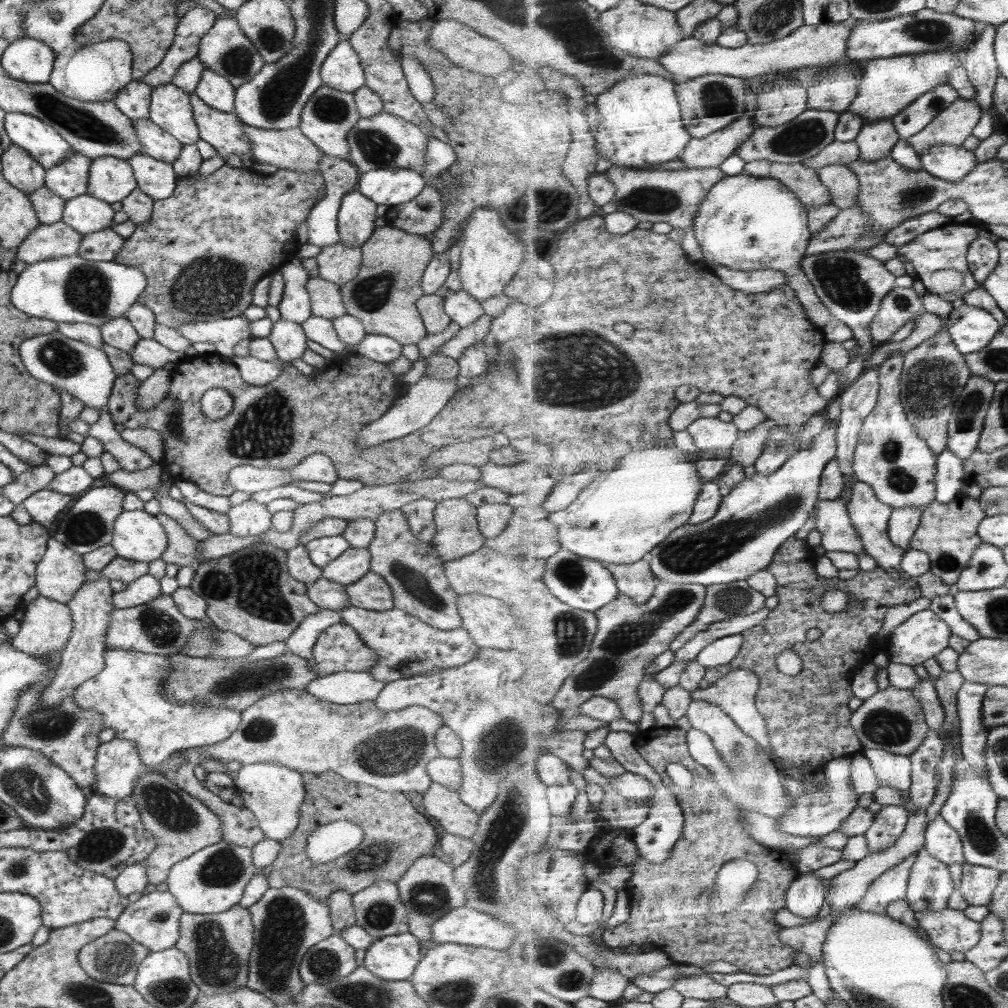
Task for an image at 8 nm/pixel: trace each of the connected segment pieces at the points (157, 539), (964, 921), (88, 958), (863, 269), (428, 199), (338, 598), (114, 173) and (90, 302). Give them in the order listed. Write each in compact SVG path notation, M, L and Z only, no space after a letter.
M144 509L123 510L114 521L114 535L112 535L110 545L116 550L118 557L138 562L150 562L161 558L162 553L168 547L168 538L164 527L156 519L156 516L148 514Z
M946 908L942 912L917 912L920 932L930 935L933 947L948 953L972 951L983 940L983 924L963 910Z
M116 928L86 944L78 953L80 966L88 976L110 984L133 985L138 965L150 954L150 950L137 944L126 932Z
M852 249L810 256L804 262L804 270L808 274L808 278L812 280L812 284L816 286L816 291L822 297L822 301L832 309L838 320L851 326L855 333L855 340L862 347L862 356L854 360L845 370L845 374L842 375L843 390L840 392L841 396L867 372L867 365L880 346L875 342L871 326L883 307L884 299L896 290L898 276L882 260Z
M426 185L416 198L389 207L384 215L388 224L408 233L434 234L442 223L443 200L438 189Z
M324 577L307 585L307 595L320 609L331 609L340 613L350 606L345 586Z
M115 156L91 159L87 193L106 203L120 202L137 187L128 161Z
M76 254L28 263L17 274L10 302L20 311L46 320L82 322L99 327L126 314L144 292L146 278L132 265L93 261Z

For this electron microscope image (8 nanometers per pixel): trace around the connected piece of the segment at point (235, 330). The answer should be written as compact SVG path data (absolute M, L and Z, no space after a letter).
M244 316L190 322L180 325L177 332L194 347L204 342L214 343L218 355L230 359L234 356L234 346L244 338L251 338L248 320Z

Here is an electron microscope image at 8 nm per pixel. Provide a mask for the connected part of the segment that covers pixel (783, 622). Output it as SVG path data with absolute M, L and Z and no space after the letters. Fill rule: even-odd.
M796 535L780 547L779 554L769 566L779 582L777 590L779 605L762 624L743 632L746 642L744 642L740 656L734 662L716 666L716 668L707 666L707 675L701 686L702 689L712 686L728 674L740 669L751 670L758 674L761 677L761 687L757 696L757 705L760 712L768 719L770 741L774 744L774 752L776 752L775 764L778 768L780 766L780 770L784 770L786 774L800 776L800 778L806 777L811 772L819 772L833 760L863 753L865 750L863 740L851 723L856 711L851 707L852 699L856 696L852 690L852 678L858 674L861 665L868 663L879 649L874 645L874 638L884 628L888 612L894 606L910 604L910 602L916 602L918 598L922 598L922 587L918 583L918 577L909 575L906 582L900 584L898 580L894 580L894 576L886 568L879 566L874 571L861 570L860 574L852 580L830 579L818 574L815 563L817 558L818 556L807 540L796 540ZM832 588L846 590L852 600L864 602L863 613L858 616L831 614L823 605L822 598ZM812 628L822 630L823 634L819 639L808 639L808 632ZM788 649L796 650L804 657L804 670L798 676L787 675L779 669L778 657Z

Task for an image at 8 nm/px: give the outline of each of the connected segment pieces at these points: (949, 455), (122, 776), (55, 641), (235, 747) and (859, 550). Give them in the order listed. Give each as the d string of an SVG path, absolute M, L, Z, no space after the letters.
M948 447L939 454L938 502L948 504L956 500L966 482L966 460Z
M114 737L98 745L93 792L104 794L114 802L121 802L131 796L138 775L145 770L136 744Z
M38 595L38 599L24 607L24 618L20 620L20 630L11 638L11 645L24 653L48 659L52 653L63 650L73 629L72 616L69 609L60 602L53 602L46 596Z
M282 690L270 692L262 696L258 702L241 712L241 723L238 728L222 742L200 748L180 751L176 758L170 756L162 764L150 771L158 771L172 777L178 767L184 763L202 766L203 758L219 759L224 764L238 760L243 765L256 762L268 762L284 765L304 774L306 771L320 774L332 770L353 783L362 783L383 790L384 792L426 792L433 780L430 778L426 766L430 760L438 758L436 747L436 732L444 726L442 717L426 707L406 707L402 710L382 712L375 701L366 700L358 704L334 704L322 700L307 690Z
M840 497L838 500L820 501L818 504L818 516L816 517L818 517L818 526L816 528L822 531L823 545L829 551L842 550L844 552L854 552L857 555L867 552L864 539L862 539L859 529L854 526L848 501L844 497Z

